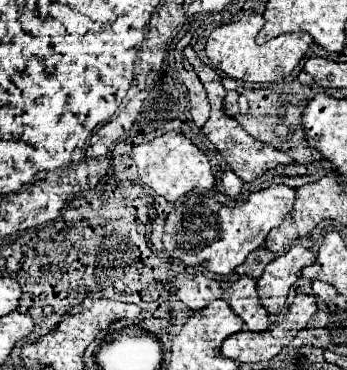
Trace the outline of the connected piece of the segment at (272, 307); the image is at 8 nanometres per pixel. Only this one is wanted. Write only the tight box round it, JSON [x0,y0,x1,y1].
[258,246,316,314]

